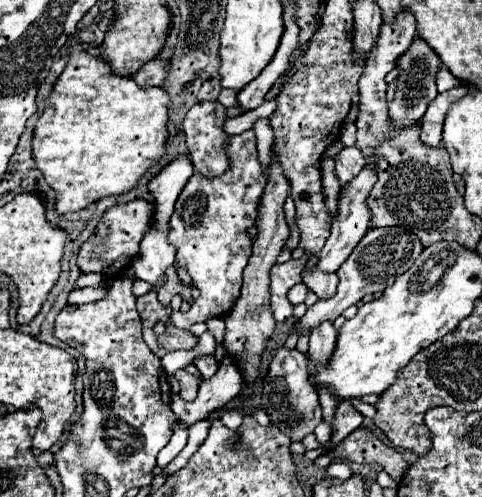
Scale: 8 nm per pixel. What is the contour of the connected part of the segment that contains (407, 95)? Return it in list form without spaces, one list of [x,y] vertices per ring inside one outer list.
[[[414,38],[412,46],[398,60],[398,78],[388,86],[388,114],[396,126],[410,126],[420,120],[426,112],[428,102],[432,102],[438,94],[436,90],[436,70],[442,66],[436,52],[420,38]]]

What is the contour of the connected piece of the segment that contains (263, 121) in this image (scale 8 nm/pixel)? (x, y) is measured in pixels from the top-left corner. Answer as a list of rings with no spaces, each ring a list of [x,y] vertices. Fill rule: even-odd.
[[[260,118],[254,122],[254,132],[258,138],[258,152],[260,152],[260,164],[266,170],[270,164],[270,150],[272,150],[272,142],[274,142],[274,134],[272,134],[272,126],[270,126],[270,118]]]

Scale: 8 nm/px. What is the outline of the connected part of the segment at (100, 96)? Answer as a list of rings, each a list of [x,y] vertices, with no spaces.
[[[86,50],[70,54],[64,72],[58,76],[48,104],[34,128],[32,154],[46,182],[56,190],[56,214],[82,210],[100,198],[126,194],[140,178],[160,162],[168,140],[170,98],[164,88],[140,88],[132,78],[112,72],[110,62],[90,56]]]

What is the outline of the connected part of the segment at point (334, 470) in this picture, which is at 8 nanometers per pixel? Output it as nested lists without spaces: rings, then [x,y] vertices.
[[[332,462],[332,464],[328,464],[328,466],[326,466],[326,472],[328,472],[328,476],[332,476],[332,478],[342,478],[342,480],[346,480],[346,478],[352,474],[350,466],[344,464],[344,462]]]

